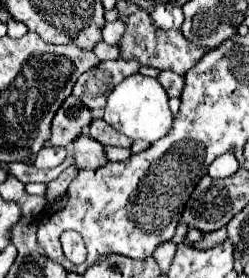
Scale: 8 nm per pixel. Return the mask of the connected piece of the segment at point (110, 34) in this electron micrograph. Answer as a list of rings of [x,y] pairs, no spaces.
[[[116,19],[116,21],[112,21],[112,23],[106,23],[106,27],[102,29],[102,39],[104,39],[106,43],[118,45],[120,39],[122,39],[122,35],[124,35],[124,31],[126,31],[126,25],[124,25],[120,19]]]

